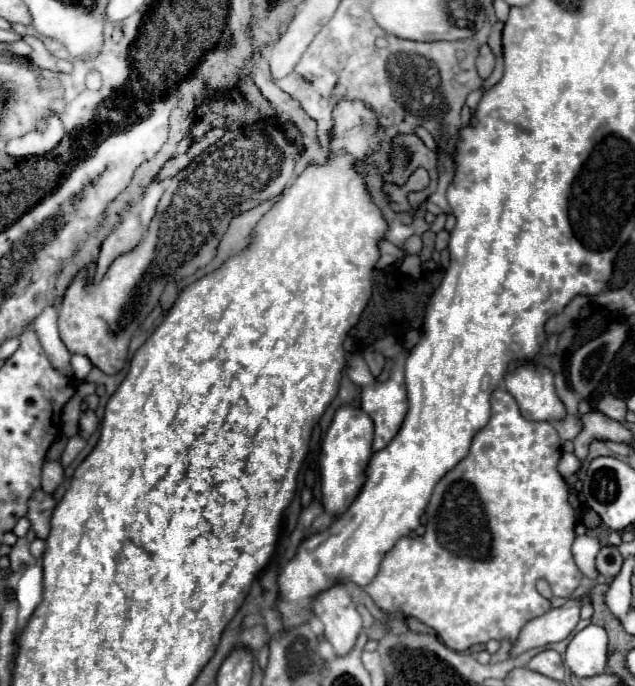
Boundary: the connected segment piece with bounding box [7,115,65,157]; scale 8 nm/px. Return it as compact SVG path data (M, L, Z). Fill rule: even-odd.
M49 115L49 119L45 119L47 125L43 131L33 129L25 135L21 135L21 139L11 139L7 143L7 151L13 157L29 157L29 155L43 155L49 153L65 135L63 129L63 121L57 115Z

